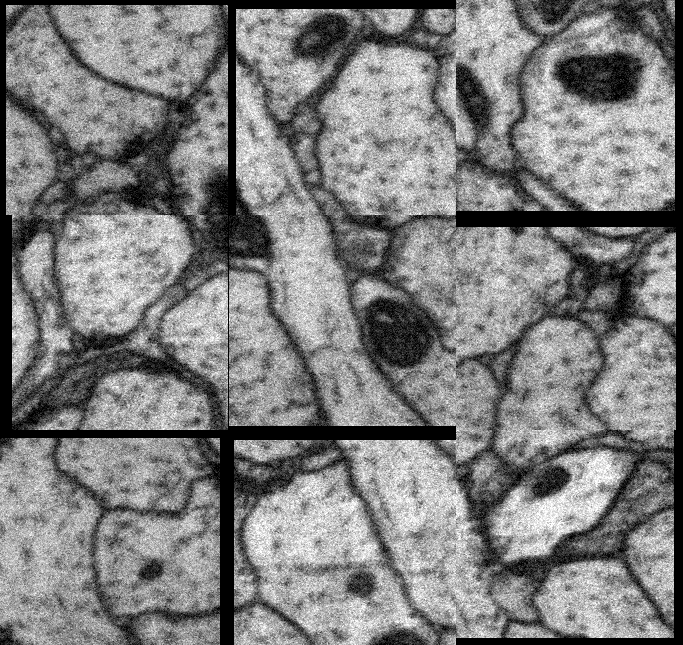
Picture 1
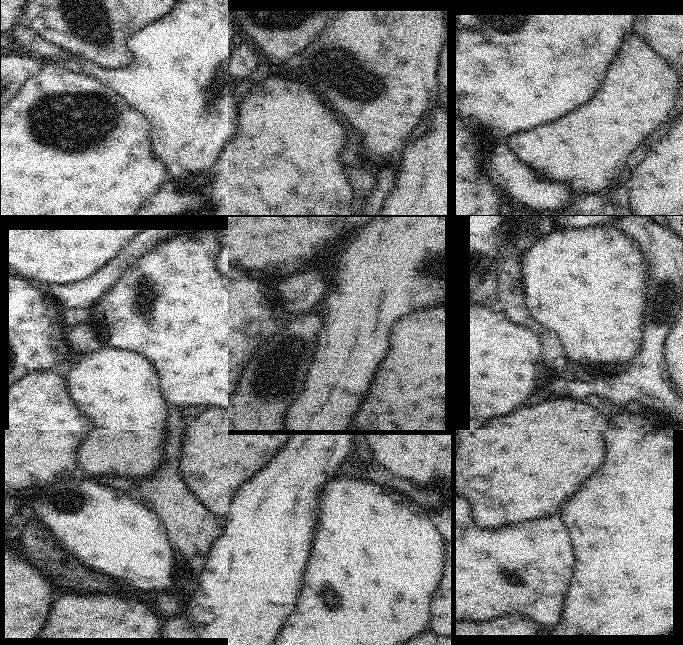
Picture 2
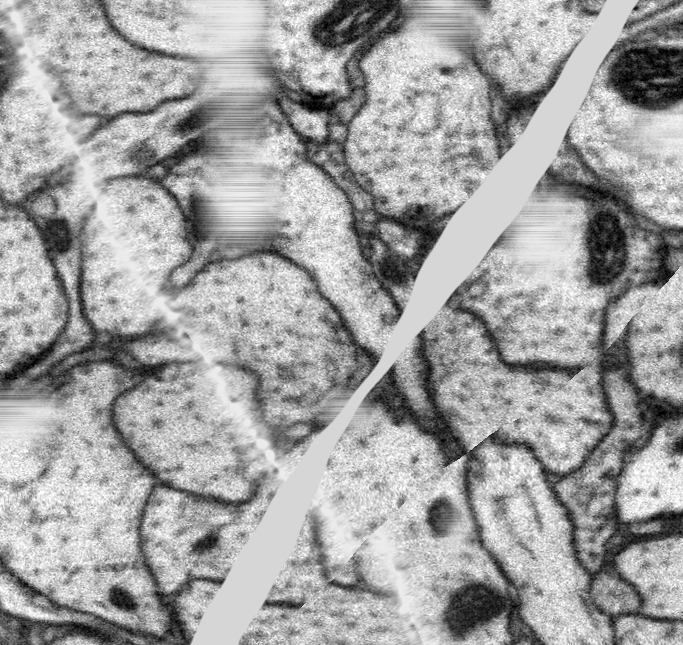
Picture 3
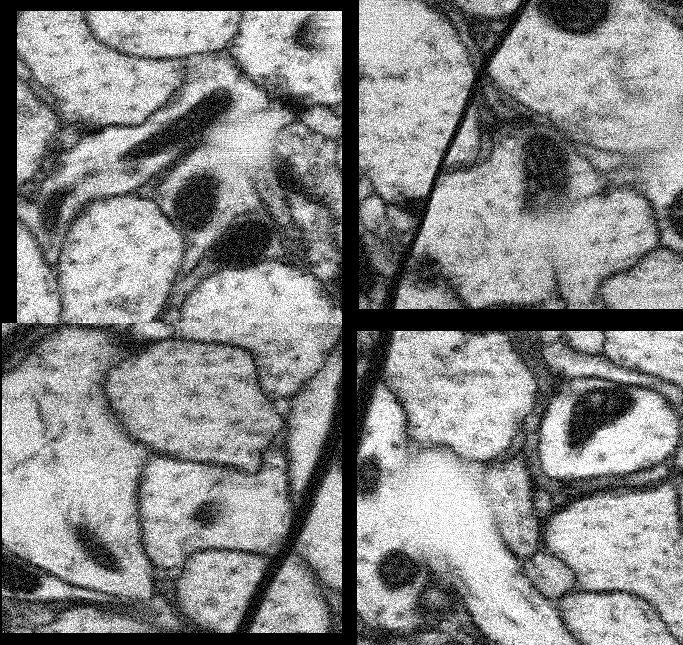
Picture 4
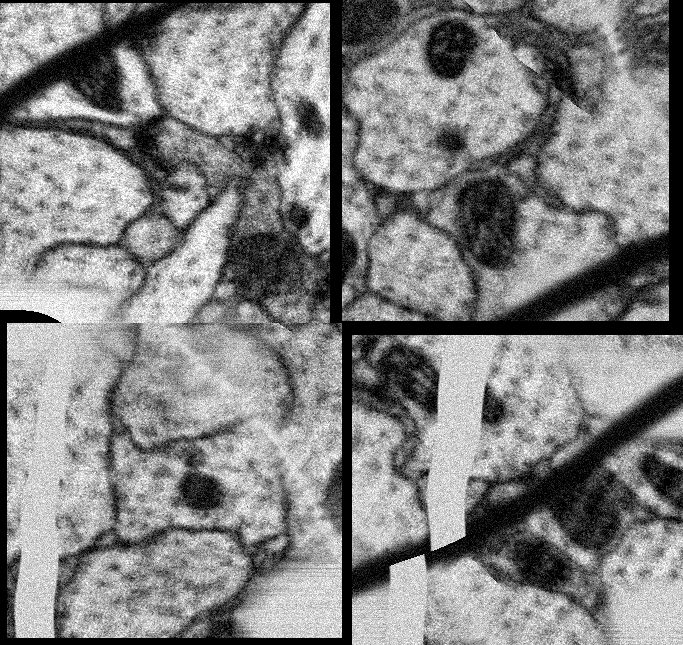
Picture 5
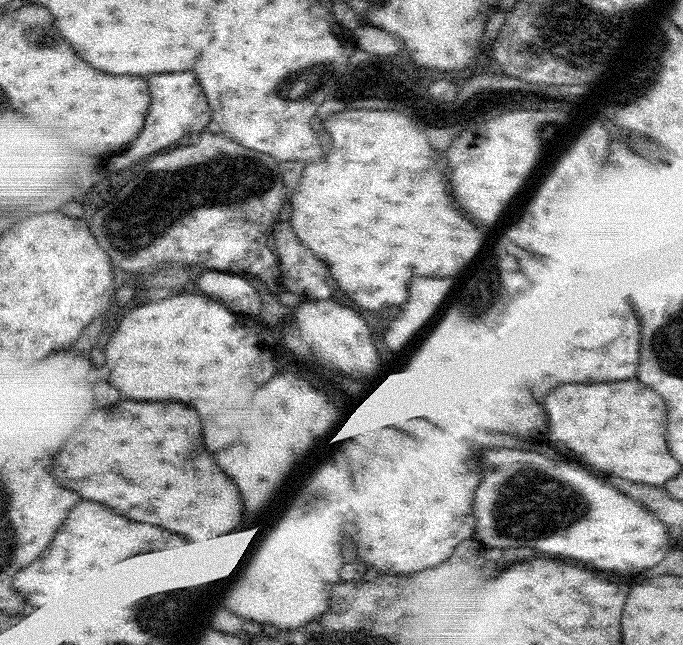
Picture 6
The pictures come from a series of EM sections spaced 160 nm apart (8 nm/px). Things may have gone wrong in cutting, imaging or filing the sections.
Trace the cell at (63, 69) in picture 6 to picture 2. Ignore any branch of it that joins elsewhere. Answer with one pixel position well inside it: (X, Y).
(586, 150)

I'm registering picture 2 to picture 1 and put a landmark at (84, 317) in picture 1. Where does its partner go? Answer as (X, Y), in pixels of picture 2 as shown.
(622, 344)

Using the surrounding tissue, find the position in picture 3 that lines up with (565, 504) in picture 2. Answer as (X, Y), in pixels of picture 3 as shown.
(144, 478)

